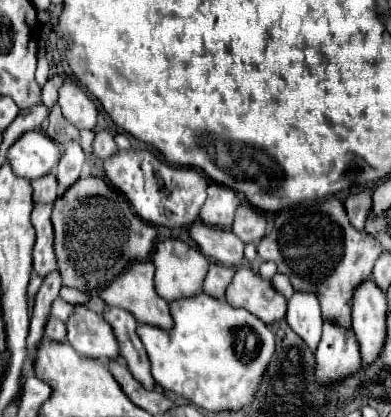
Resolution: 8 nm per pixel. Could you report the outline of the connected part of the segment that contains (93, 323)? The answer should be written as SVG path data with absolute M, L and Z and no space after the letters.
M74 305L74 311L66 321L66 329L68 343L80 355L94 359L118 357L118 343L110 325L100 313L88 309L86 305Z

